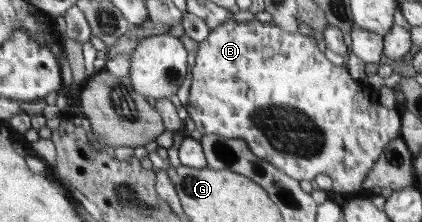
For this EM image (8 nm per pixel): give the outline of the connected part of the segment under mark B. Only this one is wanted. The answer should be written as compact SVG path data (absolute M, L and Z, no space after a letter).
M229 18L225 23L217 26L211 31L211 35L198 45L198 53L196 55L196 64L191 71L191 85L189 89L189 97L185 107L189 116L191 116L197 124L197 130L204 135L222 135L227 139L244 139L248 146L253 150L255 155L262 157L275 165L283 173L287 173L289 177L293 177L298 181L313 181L317 175L322 174L329 176L333 183L335 193L356 193L362 190L362 183L366 180L366 176L370 174L371 168L378 160L378 155L385 149L387 143L400 137L399 135L399 115L395 110L389 111L378 103L378 93L368 84L353 81L349 77L349 73L343 69L343 65L337 67L333 65L325 53L319 49L317 41L311 36L303 35L299 31L291 33L283 31L274 23L261 23L255 19L248 22L239 22Z

